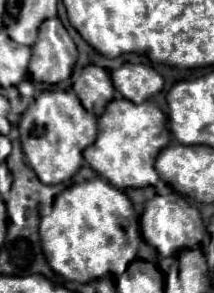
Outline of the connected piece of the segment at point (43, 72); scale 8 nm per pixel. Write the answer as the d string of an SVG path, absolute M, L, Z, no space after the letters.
M57 18L45 22L45 24L41 26L39 40L37 40L37 44L33 46L33 56L31 56L31 62L29 62L31 78L33 78L35 82L47 82L47 84L63 82L63 80L67 80L67 78L71 76L73 66L75 66L75 60L77 60L75 44L73 44L71 36L65 34L65 26L63 26Z

